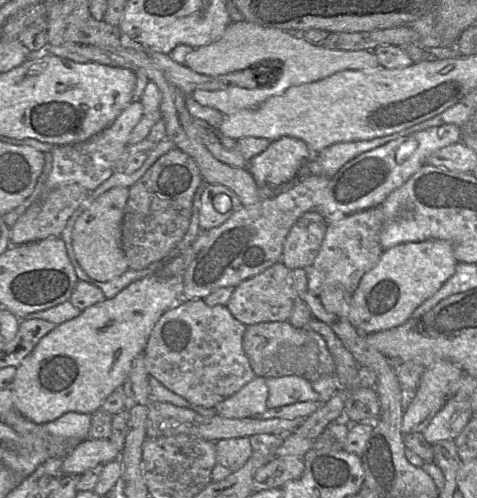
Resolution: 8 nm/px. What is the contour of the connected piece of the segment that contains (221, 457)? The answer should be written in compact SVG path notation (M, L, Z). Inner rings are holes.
M250 437L222 439L215 442L216 463L211 473L212 482L218 482L239 470L256 451Z

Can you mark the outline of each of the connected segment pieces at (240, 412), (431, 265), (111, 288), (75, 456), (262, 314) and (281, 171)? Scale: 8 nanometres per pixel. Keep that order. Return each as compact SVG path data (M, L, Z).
M256 376L238 392L215 406L218 415L228 419L260 416L267 408L268 387L264 377Z
M445 240L408 242L385 250L379 261L362 277L351 294L352 308L348 320L362 334L389 330L404 324L414 310L432 297L454 274L457 265L453 245Z
M76 258L71 259L71 264L79 281L83 281L98 287L103 292L106 299L111 299L136 280L139 280L150 274L154 274L159 268L158 265L161 263L155 263L141 271L133 271L132 269L128 269L125 273L109 282L99 282L90 278L85 272L83 272L78 262L76 261Z
M87 438L62 459L62 475L82 475L97 465L118 459L120 454L121 451L109 439Z
M279 261L262 273L237 285L226 306L230 313L245 326L288 321L296 298L302 299L308 291L306 269L308 268L289 269Z
M291 136L271 141L266 150L253 157L247 169L253 176L263 197L276 197L303 181L308 176L308 163L313 152L308 145Z

